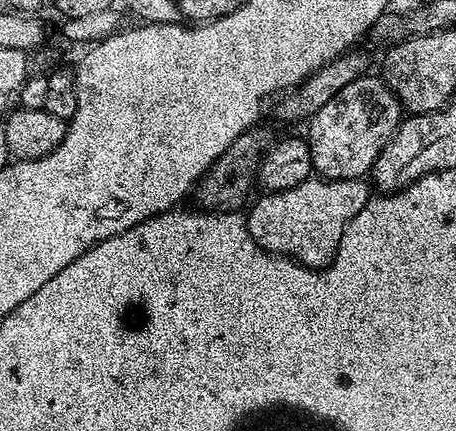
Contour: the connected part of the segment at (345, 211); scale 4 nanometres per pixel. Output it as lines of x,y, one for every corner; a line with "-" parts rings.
314,175
291,189
261,195
254,206
249,206
250,213
245,214
252,239
267,253
289,257
308,269
324,269
338,253
346,225
370,202
372,189
365,180
356,177
327,181

